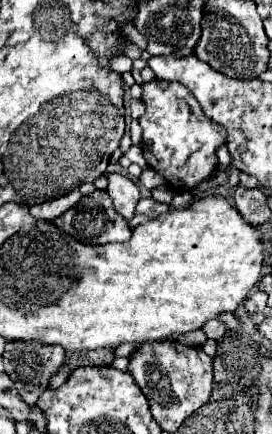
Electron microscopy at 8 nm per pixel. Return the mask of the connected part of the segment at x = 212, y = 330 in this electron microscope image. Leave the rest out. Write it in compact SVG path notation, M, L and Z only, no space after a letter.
M209 320L201 330L207 334L207 338L217 340L217 338L221 338L227 332L227 326L221 320Z

